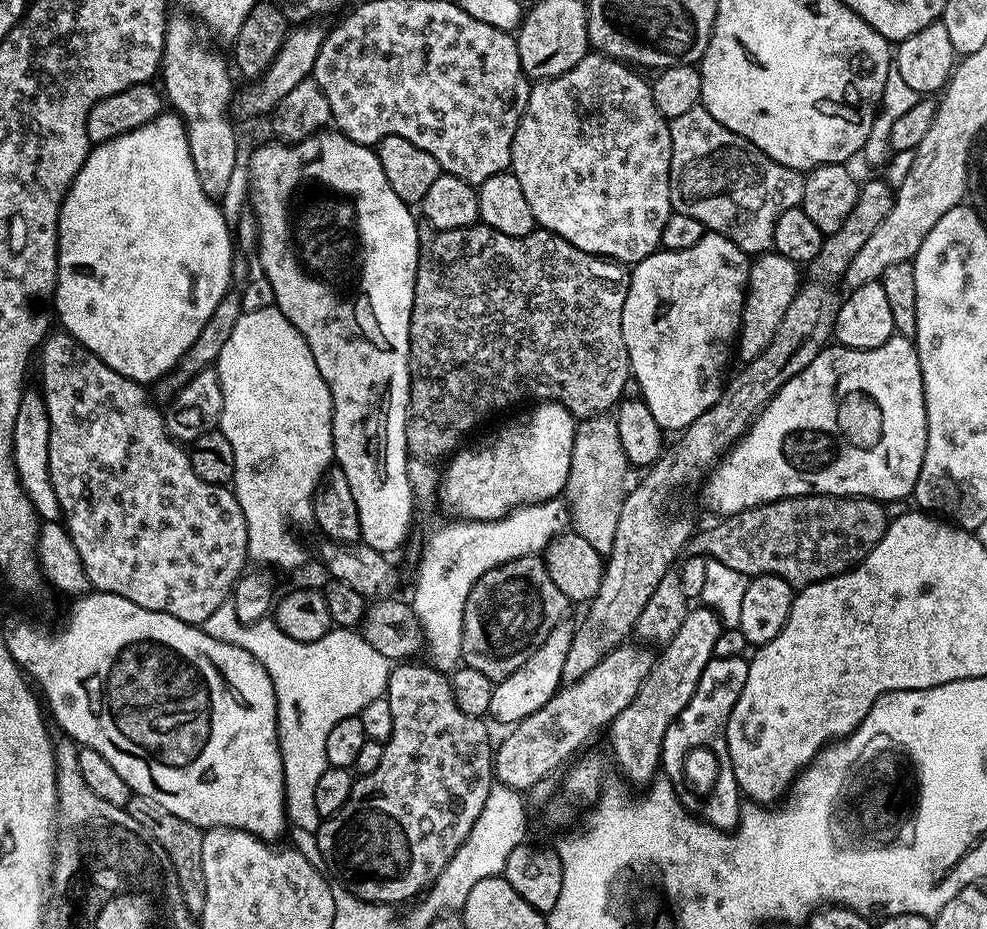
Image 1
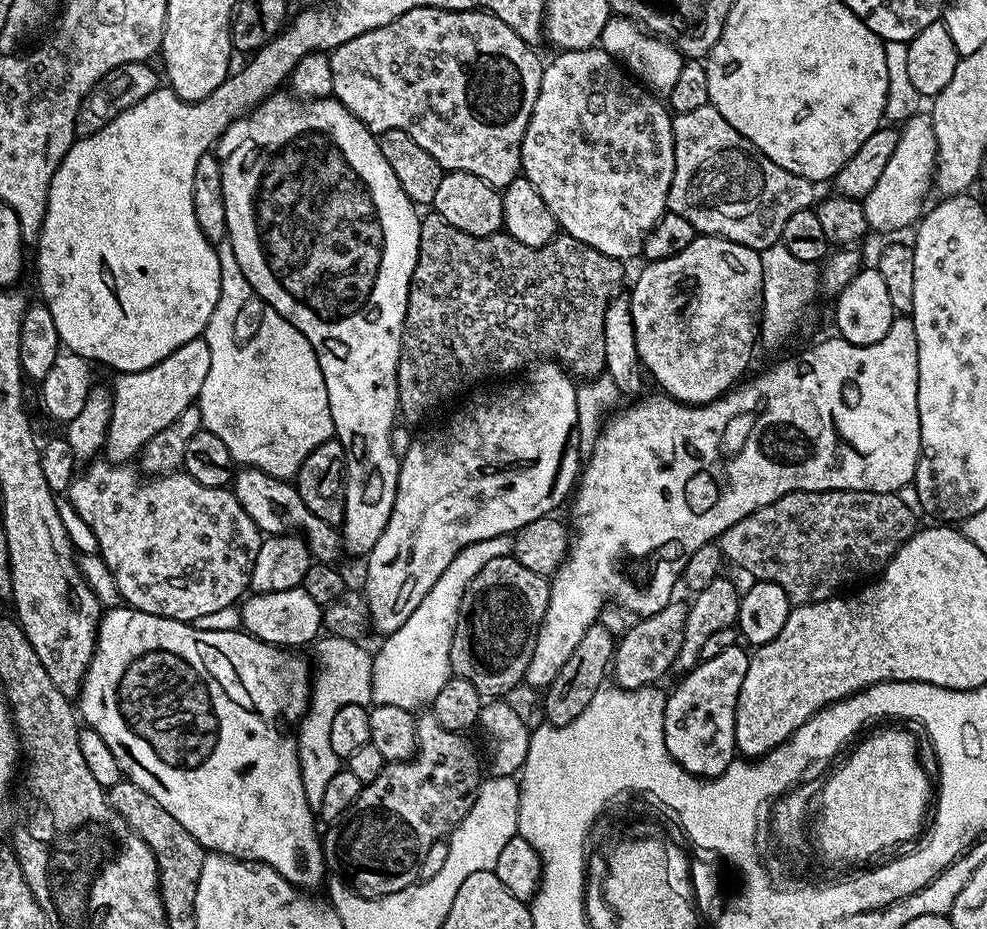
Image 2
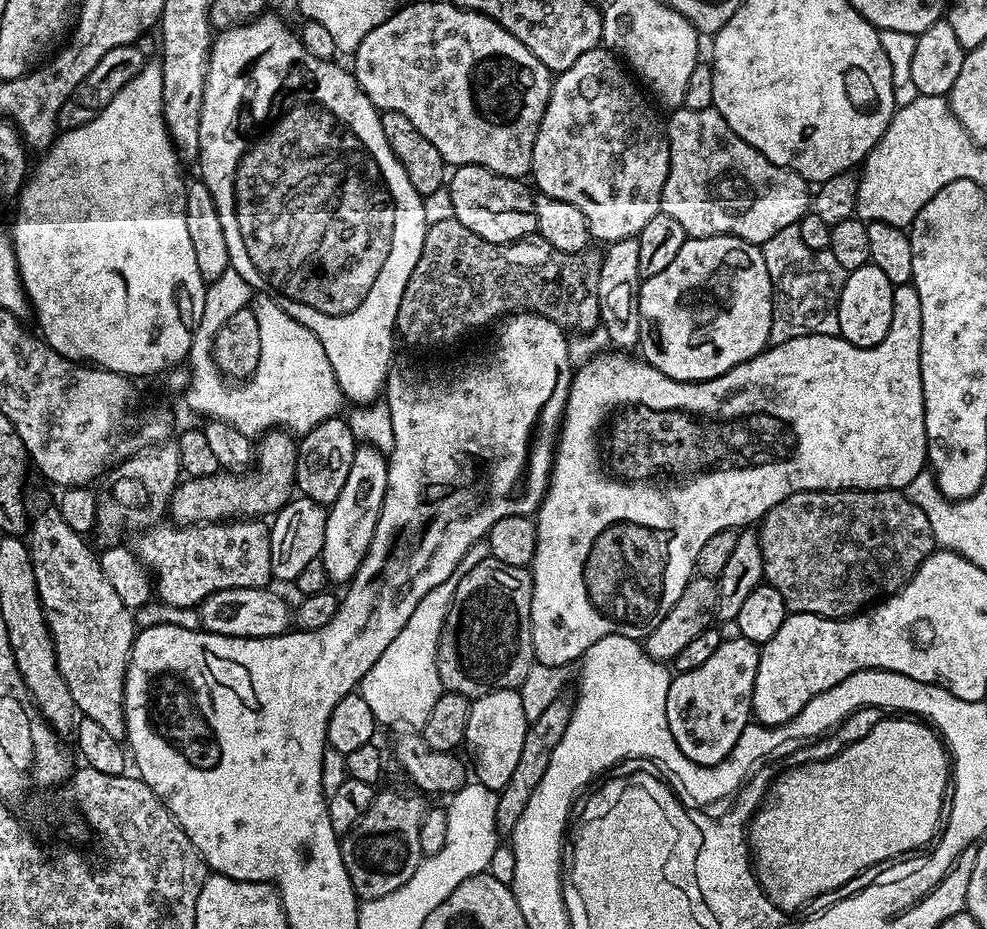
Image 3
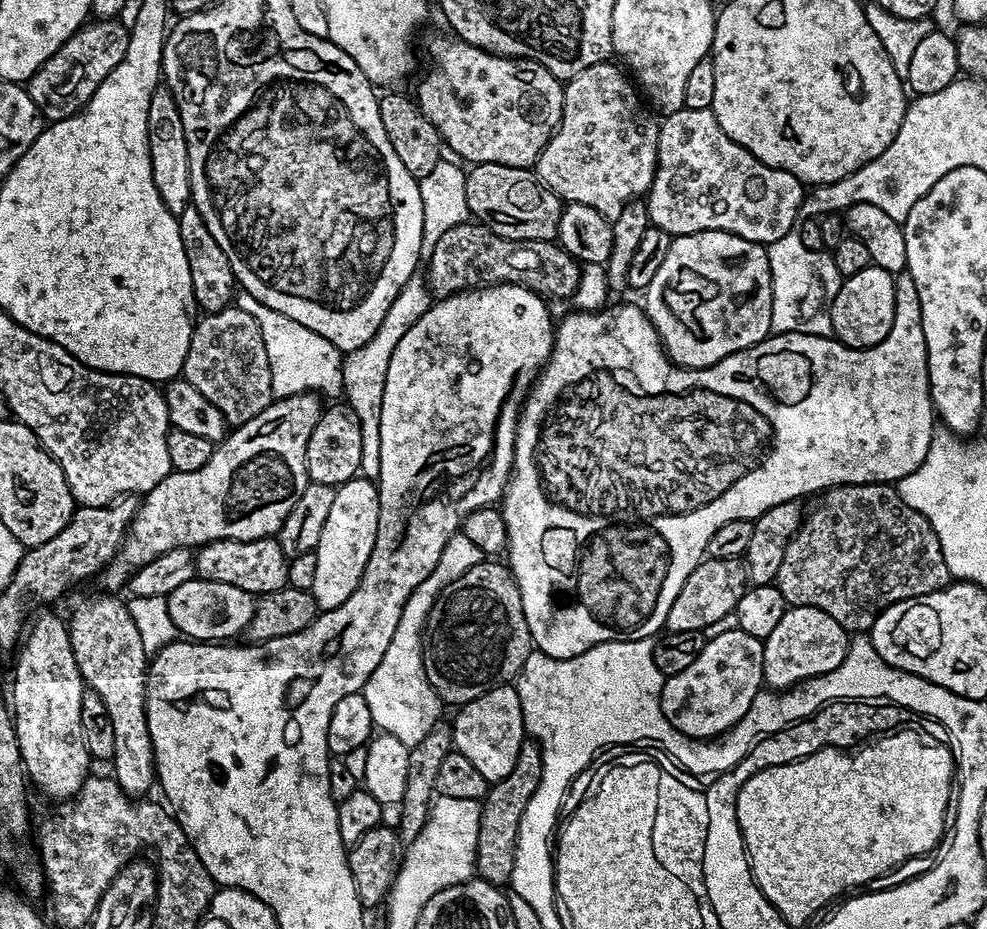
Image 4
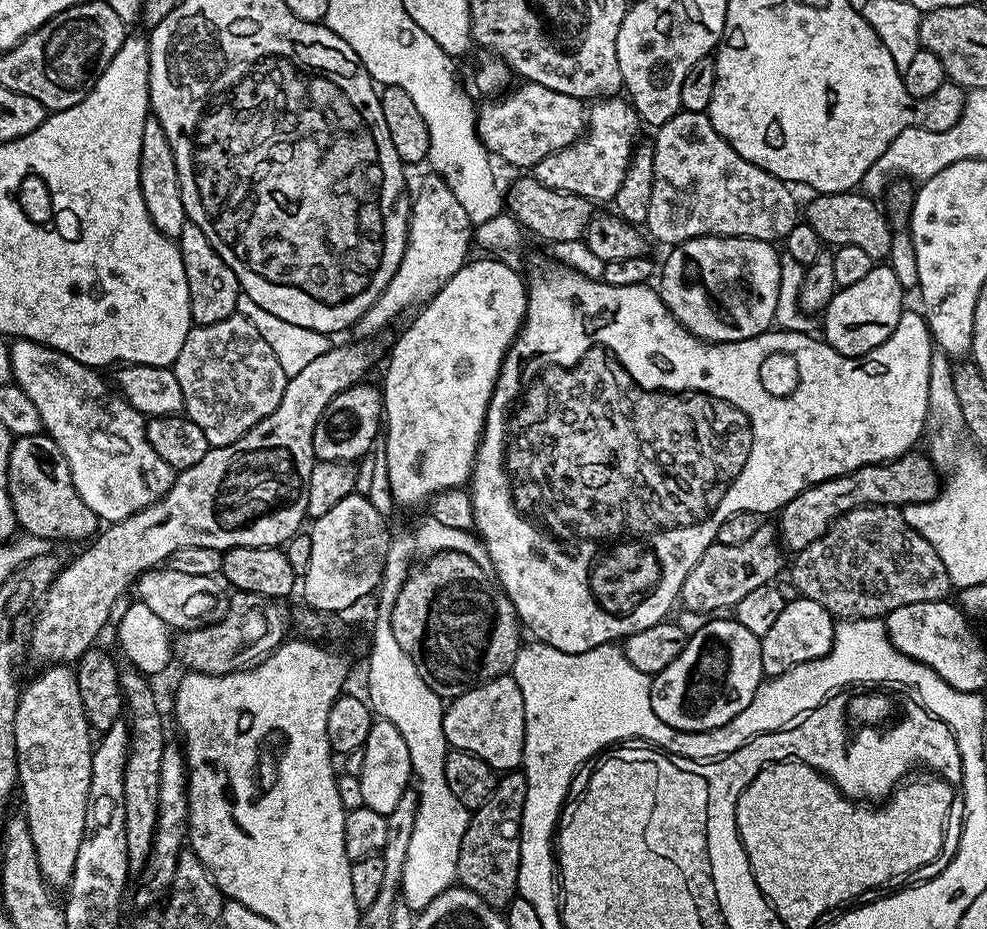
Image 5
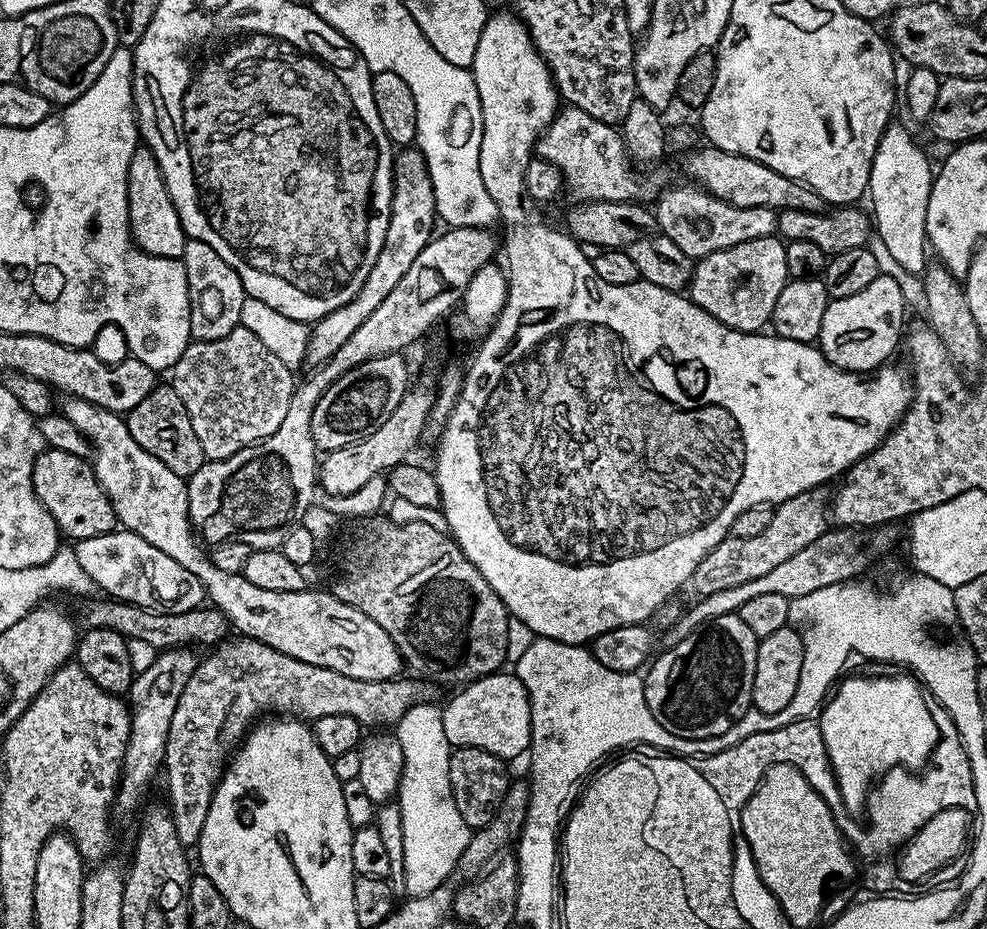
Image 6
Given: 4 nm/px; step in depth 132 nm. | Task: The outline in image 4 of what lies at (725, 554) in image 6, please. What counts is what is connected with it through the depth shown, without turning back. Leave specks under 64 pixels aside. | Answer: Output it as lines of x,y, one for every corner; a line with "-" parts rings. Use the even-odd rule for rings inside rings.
705,558
682,582
682,590
678,590
678,598
674,598
674,606
670,606
670,614
666,614
664,628
668,632
691,632
700,634
703,628
715,629
719,620
733,615
749,583
747,567
739,559
713,560

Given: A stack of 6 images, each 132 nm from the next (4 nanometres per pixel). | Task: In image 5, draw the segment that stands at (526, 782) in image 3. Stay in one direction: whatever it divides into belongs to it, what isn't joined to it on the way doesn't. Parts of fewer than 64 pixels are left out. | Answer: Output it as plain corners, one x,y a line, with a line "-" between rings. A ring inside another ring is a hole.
523,771
505,772
497,779
496,788
469,815
466,834
458,850
458,870
455,879
459,887
470,890
491,908
507,909
518,896
518,866
520,865
520,823
526,806
526,778

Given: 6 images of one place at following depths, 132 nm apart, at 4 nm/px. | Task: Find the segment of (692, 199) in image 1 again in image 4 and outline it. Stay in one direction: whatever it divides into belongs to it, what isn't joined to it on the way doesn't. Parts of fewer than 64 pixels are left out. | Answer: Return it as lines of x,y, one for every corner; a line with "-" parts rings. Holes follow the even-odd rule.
682,107
667,113
663,119
659,121
656,173
646,193
651,227
661,228
673,238
718,230
765,246
777,242
778,238
797,227
806,188
801,180
794,178
794,174
766,166
754,158
750,150
738,146
738,142
731,140
726,130
718,126
718,118
711,108
690,110

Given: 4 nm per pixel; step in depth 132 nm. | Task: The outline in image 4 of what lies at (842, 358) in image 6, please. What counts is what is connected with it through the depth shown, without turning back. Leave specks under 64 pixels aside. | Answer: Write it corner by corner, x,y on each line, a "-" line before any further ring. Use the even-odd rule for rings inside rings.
878,267
858,270
858,274
847,277
838,290
831,306
832,331
835,339
851,348
869,348
878,342
882,342
890,334
890,326
894,326
894,314
896,313
896,282
893,273

